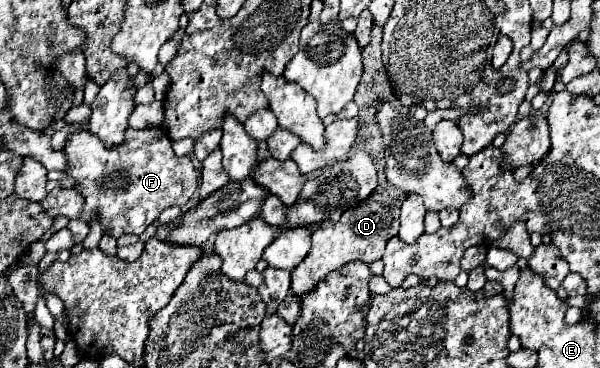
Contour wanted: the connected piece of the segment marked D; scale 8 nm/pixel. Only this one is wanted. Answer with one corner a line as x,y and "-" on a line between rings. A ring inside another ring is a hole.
379,170
379,180
381,184
375,188
375,192
355,208
349,208
339,222
327,220
325,224
315,226
317,230
313,232
313,248
309,256
297,266
297,270
291,272
291,290
295,294
301,296
311,292
319,280
323,280
329,272
339,270
347,262
363,260
371,264
383,256
385,244
399,232
399,208
407,194
387,182
383,170

